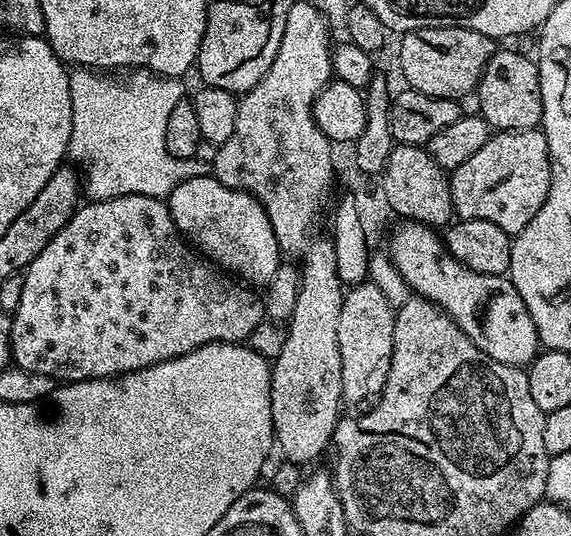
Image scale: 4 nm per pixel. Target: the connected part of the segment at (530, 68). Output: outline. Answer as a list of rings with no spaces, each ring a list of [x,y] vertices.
[[[497,49],[495,56],[489,60],[482,72],[474,98],[480,101],[479,117],[483,118],[493,131],[537,129],[544,116],[540,67],[533,59],[518,56],[518,52]]]

